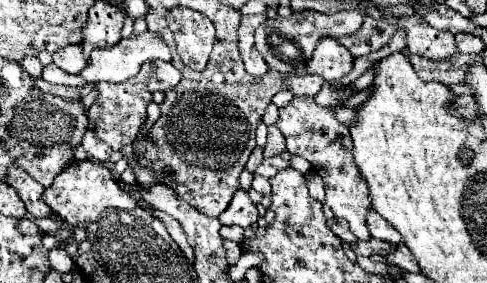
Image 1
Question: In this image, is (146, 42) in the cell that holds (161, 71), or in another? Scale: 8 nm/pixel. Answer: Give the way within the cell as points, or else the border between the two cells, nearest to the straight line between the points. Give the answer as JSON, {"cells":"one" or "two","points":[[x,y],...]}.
{"cells":"two","points":[[95,83],[125,82],[136,76],[142,64],[146,62],[157,59],[165,60],[166,62],[171,61]]}

